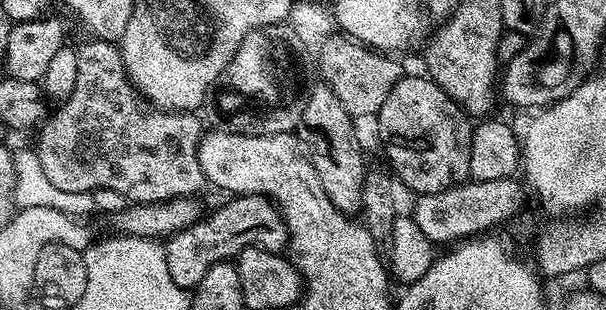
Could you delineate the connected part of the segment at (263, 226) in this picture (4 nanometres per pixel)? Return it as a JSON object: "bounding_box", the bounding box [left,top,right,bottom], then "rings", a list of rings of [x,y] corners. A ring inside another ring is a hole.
{"bounding_box":[164,193,289,289],"rings":[[[246,193],[226,201],[229,202],[219,206],[210,217],[209,214],[202,216],[191,227],[168,238],[164,246],[167,271],[171,271],[171,277],[181,289],[196,289],[203,275],[207,275],[215,263],[236,258],[247,247],[255,245],[269,253],[281,253],[288,246],[289,230],[285,227],[285,219],[269,198]]]}

